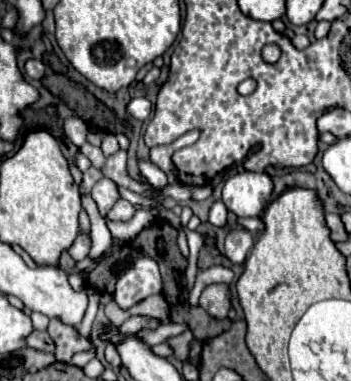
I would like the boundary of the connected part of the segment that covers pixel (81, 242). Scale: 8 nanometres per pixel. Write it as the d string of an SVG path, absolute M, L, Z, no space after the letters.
M79 232L73 245L69 247L69 255L71 255L75 261L83 261L83 259L89 255L89 251L91 251L90 248L90 234L83 234Z

